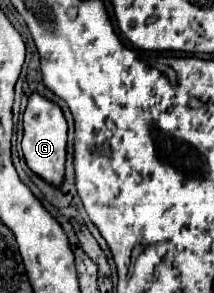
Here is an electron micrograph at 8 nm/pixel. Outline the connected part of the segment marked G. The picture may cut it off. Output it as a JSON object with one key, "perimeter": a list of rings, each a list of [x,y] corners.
{"perimeter":[[[32,92],[28,96],[26,112],[24,112],[24,138],[22,138],[22,154],[32,172],[42,176],[46,182],[60,186],[64,178],[64,162],[66,162],[66,118],[62,108],[48,100],[46,96]]]}

